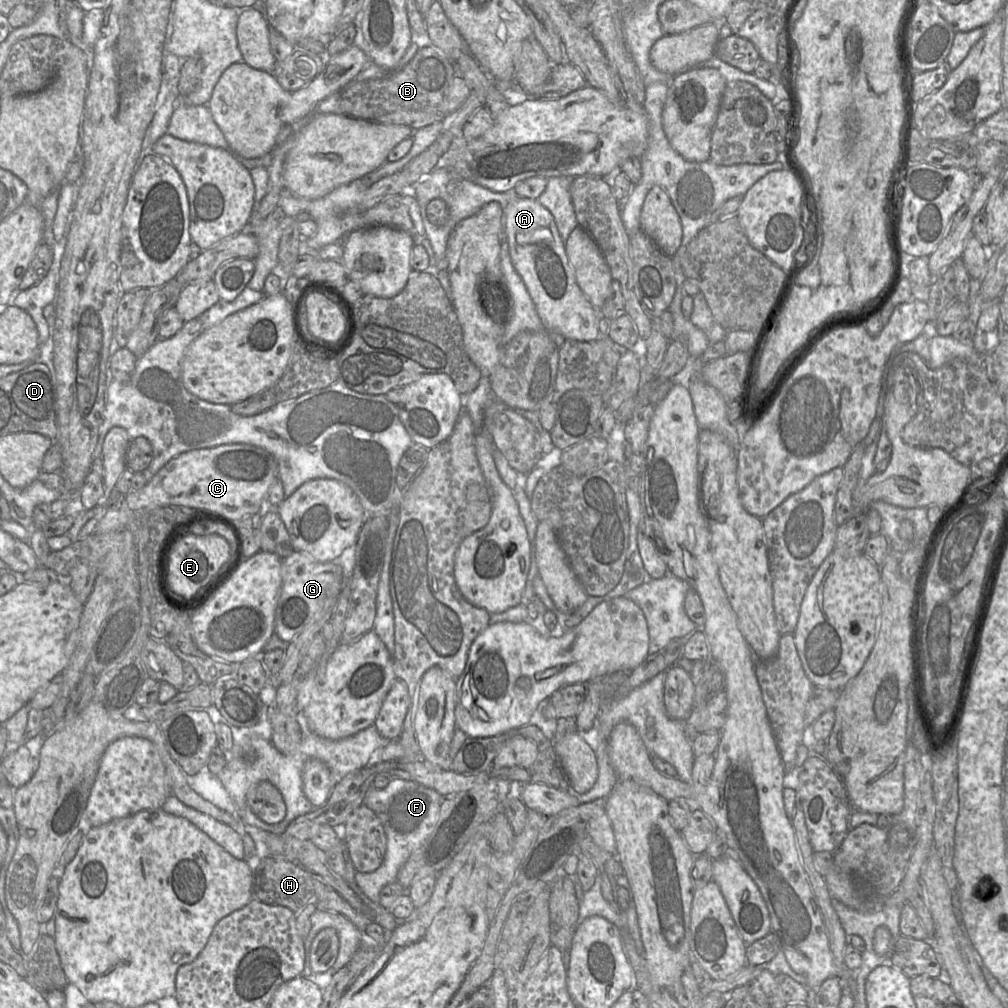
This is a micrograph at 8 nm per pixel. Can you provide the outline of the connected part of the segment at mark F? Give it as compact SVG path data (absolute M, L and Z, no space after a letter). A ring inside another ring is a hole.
M391 779L384 789L377 789L373 783L371 784L365 794L363 805L370 808L380 819L387 837L387 849L381 866L370 873L357 871L355 881L372 901L379 903L381 890L386 885L397 882L399 870L430 836L439 817L442 799L434 789L409 780Z

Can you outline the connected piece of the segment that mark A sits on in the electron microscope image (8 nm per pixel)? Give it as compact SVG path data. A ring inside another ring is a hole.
M519 196L513 198L503 209L503 230L507 235L512 265L522 278L544 328L565 339L585 342L597 340L600 337L600 311L592 306L576 282L574 270L565 251L565 242L560 237L552 214L537 199Z

